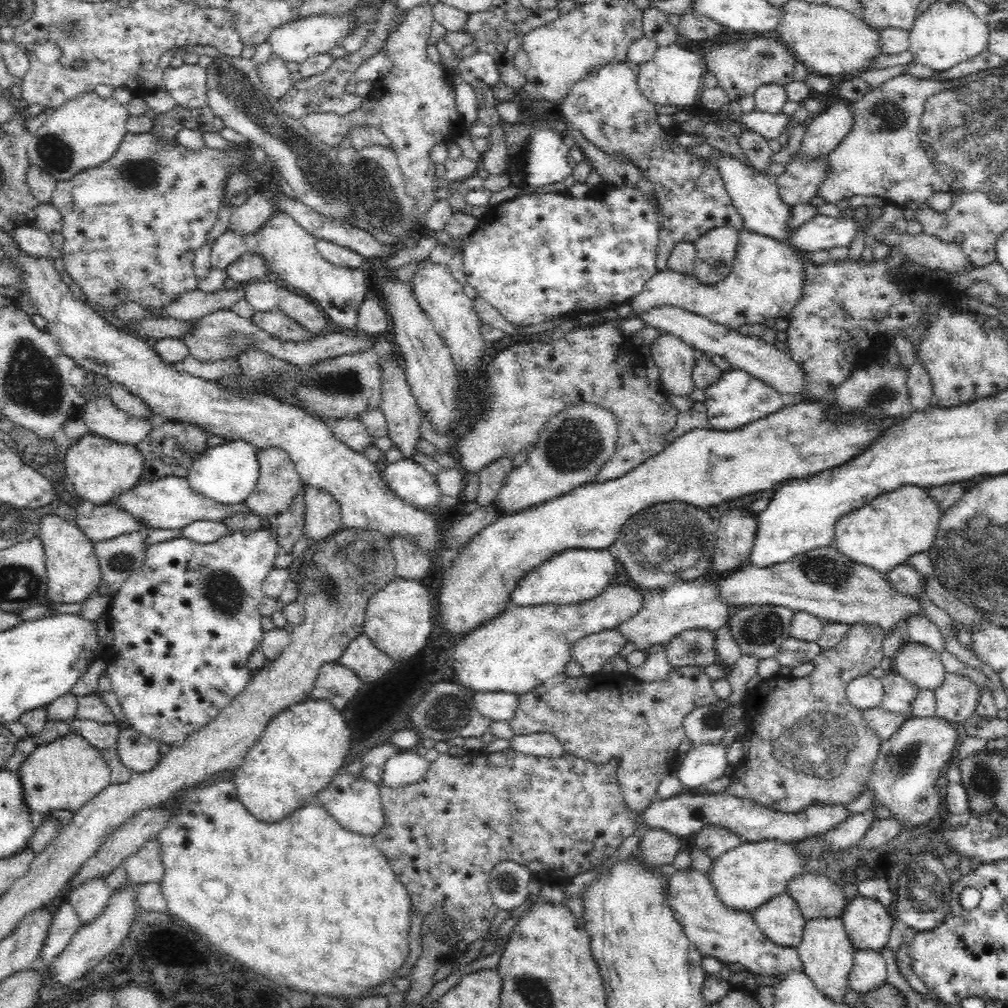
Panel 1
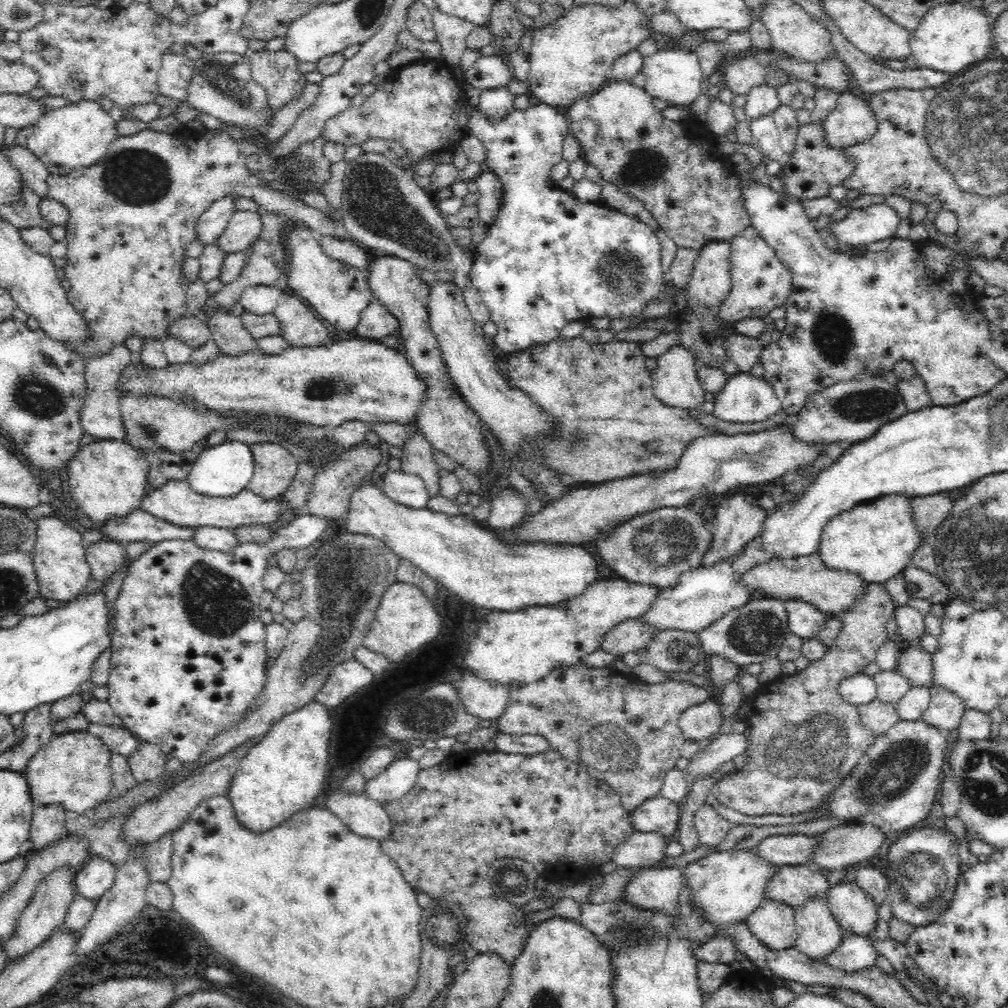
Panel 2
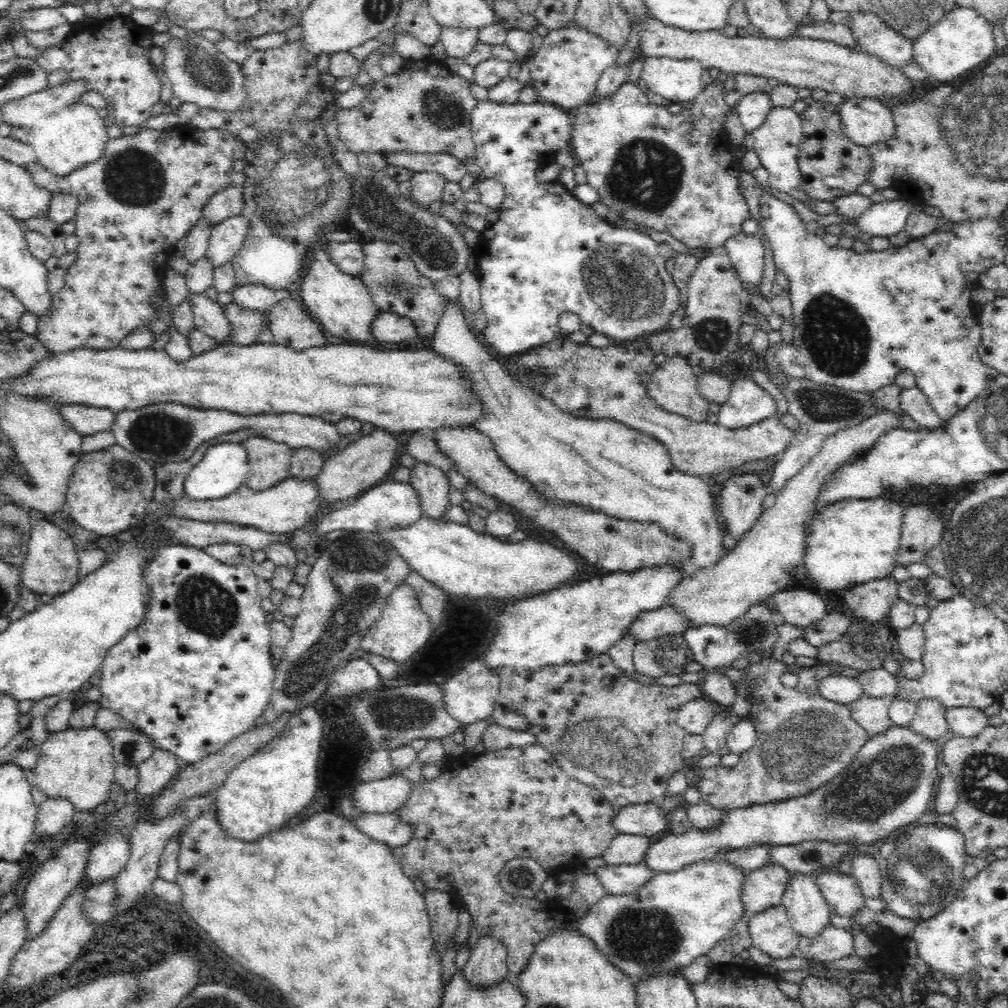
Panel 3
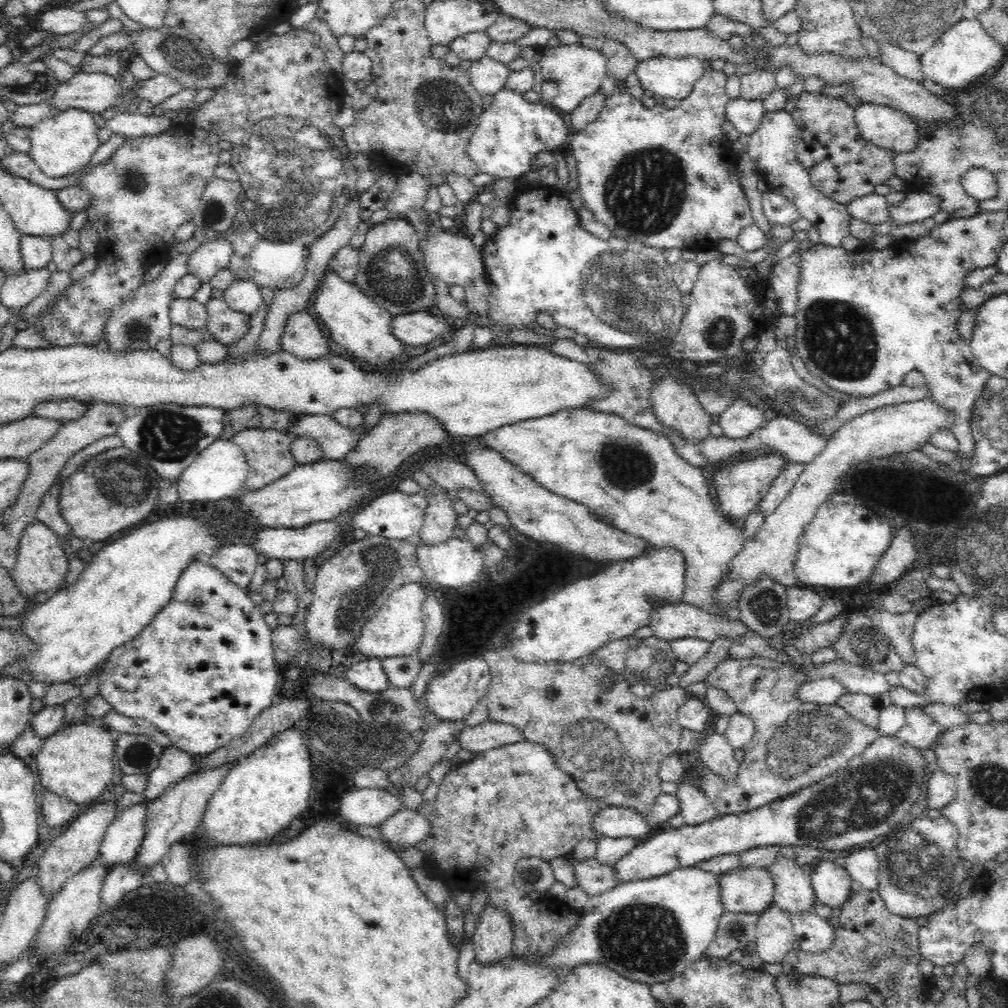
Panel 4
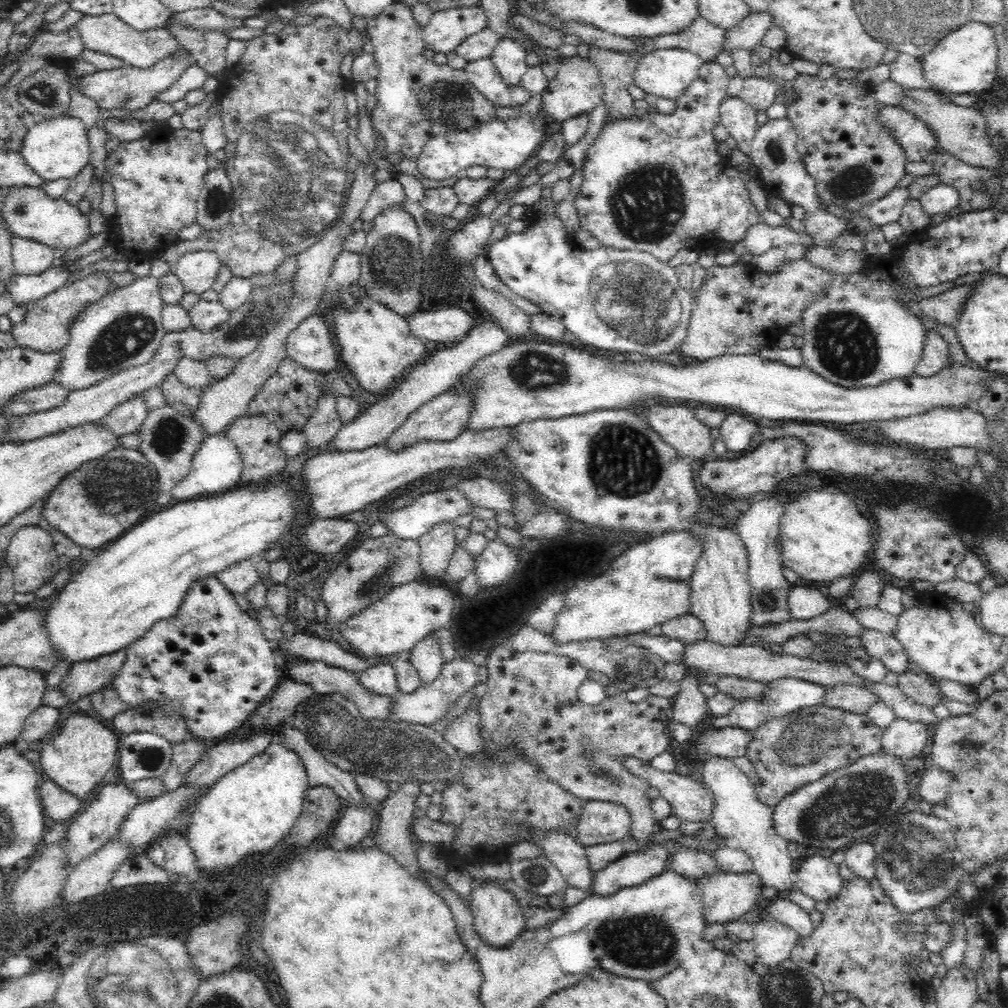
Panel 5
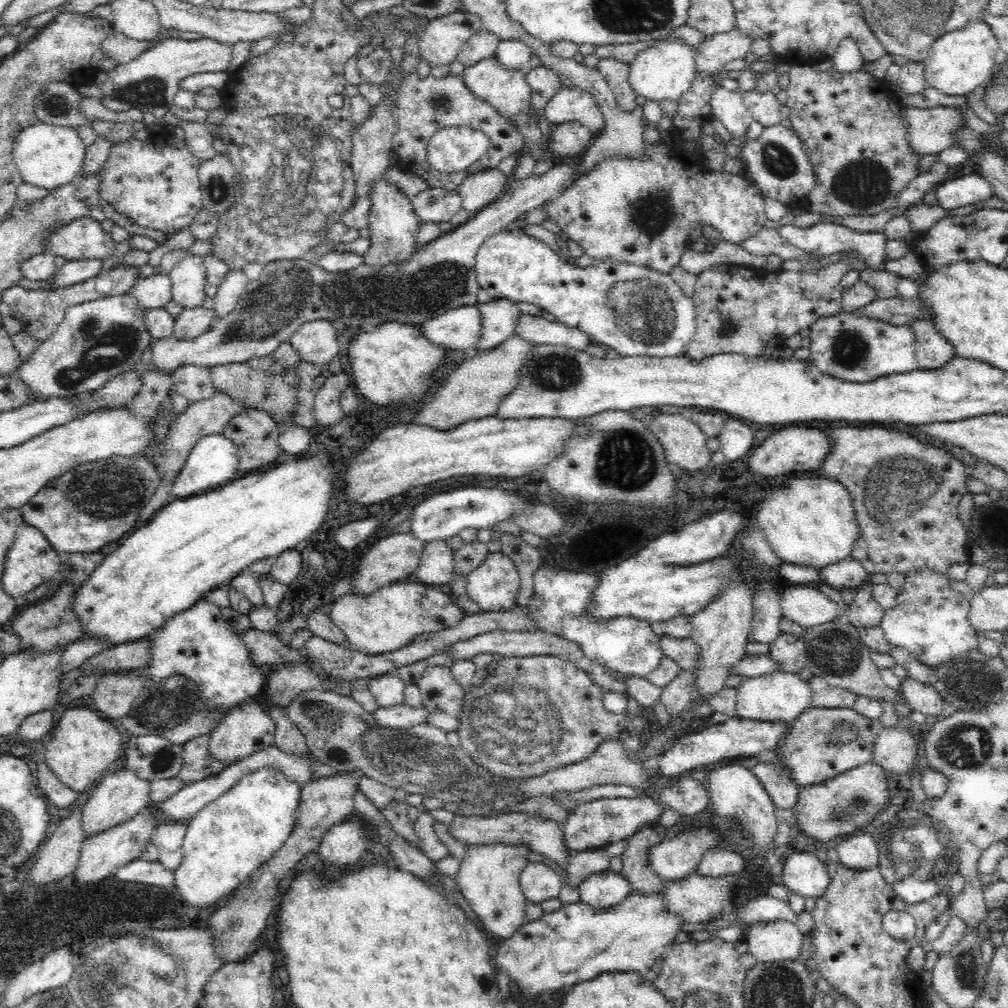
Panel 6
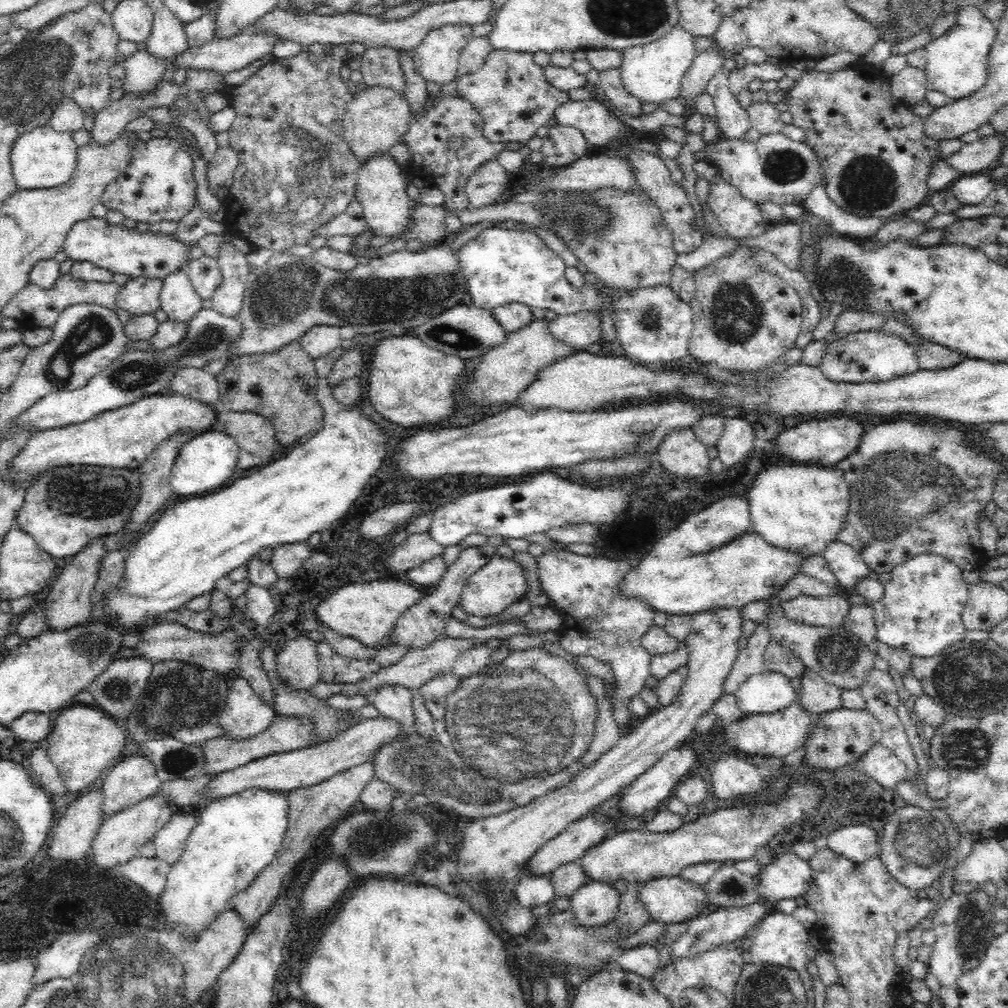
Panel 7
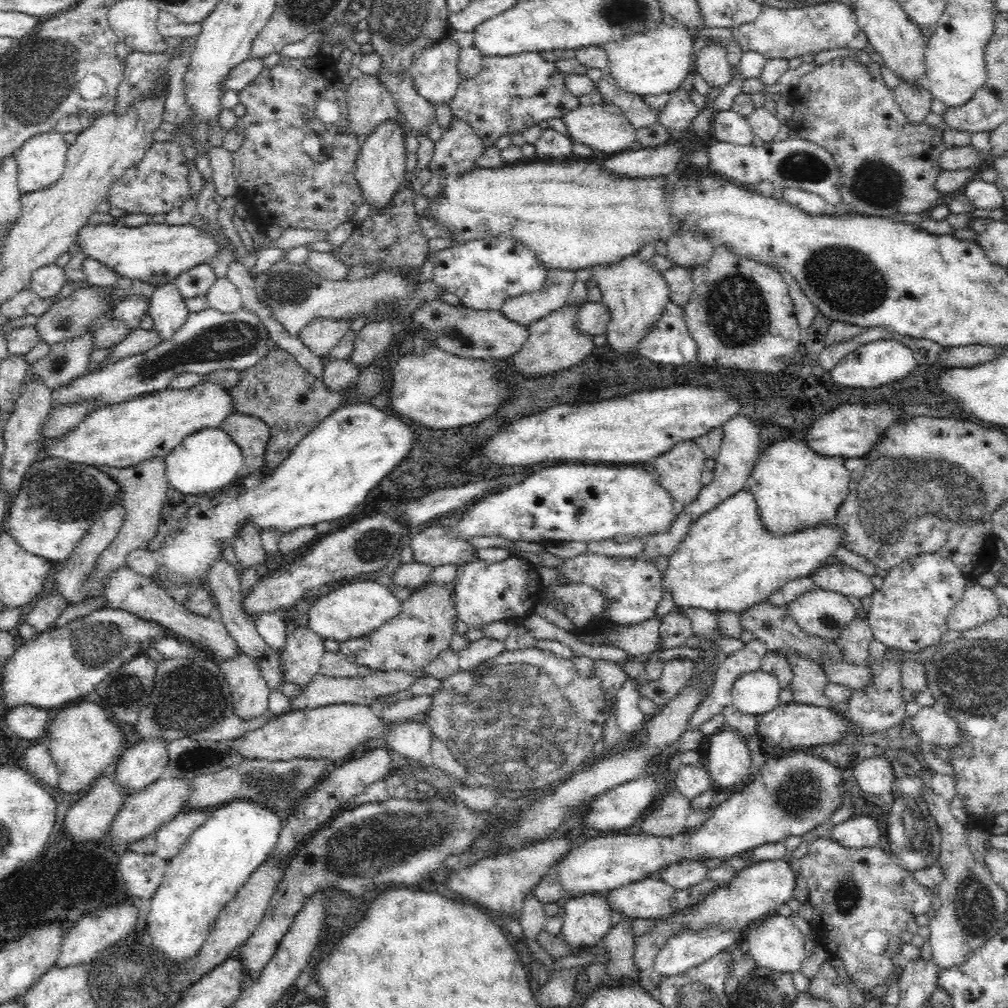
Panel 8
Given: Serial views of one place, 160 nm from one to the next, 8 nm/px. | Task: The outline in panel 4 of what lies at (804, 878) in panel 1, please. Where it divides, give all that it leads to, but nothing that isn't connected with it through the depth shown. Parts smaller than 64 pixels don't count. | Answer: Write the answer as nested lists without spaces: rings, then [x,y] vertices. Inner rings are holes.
[[[765,867],[734,868],[718,878],[718,885],[724,912],[762,912],[773,902],[774,883]]]

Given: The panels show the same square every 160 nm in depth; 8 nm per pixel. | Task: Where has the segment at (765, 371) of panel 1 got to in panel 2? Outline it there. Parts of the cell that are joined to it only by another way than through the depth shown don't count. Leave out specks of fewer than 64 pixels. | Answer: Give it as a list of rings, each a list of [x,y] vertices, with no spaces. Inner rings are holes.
[[[732,332],[725,338],[727,358],[737,364],[740,372],[747,373],[760,360],[763,345],[758,338]]]

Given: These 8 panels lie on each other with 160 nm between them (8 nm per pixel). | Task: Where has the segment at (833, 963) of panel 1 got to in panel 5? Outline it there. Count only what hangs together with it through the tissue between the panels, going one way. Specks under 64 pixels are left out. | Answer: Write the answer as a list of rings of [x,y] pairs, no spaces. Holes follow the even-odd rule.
[[[714,755],[714,758],[704,762],[704,766],[699,766],[697,776],[713,797],[711,828],[715,828],[719,835],[730,838],[736,847],[748,853],[752,859],[753,873],[760,877],[764,886],[776,888],[784,897],[791,893],[795,872],[786,848],[787,840],[773,829],[773,807],[759,800],[755,787],[732,759]]]

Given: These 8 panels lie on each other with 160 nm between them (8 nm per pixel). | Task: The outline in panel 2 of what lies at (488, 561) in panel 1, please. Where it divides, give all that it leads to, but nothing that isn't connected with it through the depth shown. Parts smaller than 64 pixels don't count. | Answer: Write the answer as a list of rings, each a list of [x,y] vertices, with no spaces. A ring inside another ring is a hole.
[[[782,428],[766,430],[766,432],[756,432],[756,434],[738,434],[738,436],[712,436],[706,438],[696,438],[694,442],[686,447],[686,452],[682,455],[682,460],[674,470],[663,470],[658,478],[650,475],[639,475],[638,478],[625,478],[622,480],[612,480],[600,486],[579,488],[570,494],[552,502],[552,506],[546,506],[540,514],[532,516],[526,520],[520,530],[516,530],[514,540],[524,540],[524,542],[551,542],[551,544],[588,544],[596,538],[606,535],[611,529],[625,522],[626,519],[645,514],[661,507],[686,507],[692,500],[714,496],[714,494],[724,494],[728,490],[740,488],[740,486],[756,486],[756,484],[766,484],[772,478],[784,476],[791,471],[798,471],[798,468],[810,465],[823,452],[826,445],[806,444],[799,442],[794,434]]]

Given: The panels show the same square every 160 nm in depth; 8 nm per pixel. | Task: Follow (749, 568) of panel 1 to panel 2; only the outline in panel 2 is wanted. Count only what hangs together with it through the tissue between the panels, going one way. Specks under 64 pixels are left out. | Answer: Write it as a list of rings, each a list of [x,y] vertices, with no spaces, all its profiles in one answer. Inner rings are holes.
[[[818,553],[796,558],[772,559],[770,562],[760,563],[743,574],[742,583],[750,589],[760,590],[766,599],[805,601],[814,605],[819,612],[826,612],[826,614],[845,613],[863,594],[866,586],[862,578],[854,573],[828,569],[822,563]]]

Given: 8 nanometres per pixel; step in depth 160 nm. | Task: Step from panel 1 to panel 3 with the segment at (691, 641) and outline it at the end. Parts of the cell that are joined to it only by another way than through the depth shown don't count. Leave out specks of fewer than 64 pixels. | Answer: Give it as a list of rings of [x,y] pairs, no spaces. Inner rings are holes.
[[[668,635],[637,642],[632,650],[632,662],[637,673],[655,679],[666,674],[684,673],[690,652],[683,635]]]

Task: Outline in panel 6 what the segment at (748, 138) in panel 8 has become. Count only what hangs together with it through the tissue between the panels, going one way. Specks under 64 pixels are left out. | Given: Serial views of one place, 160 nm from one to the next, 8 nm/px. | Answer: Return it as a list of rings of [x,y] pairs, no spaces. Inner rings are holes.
[[[720,84],[714,89],[710,105],[713,118],[720,120],[730,134],[736,138],[746,134],[753,116],[746,109],[742,96],[738,92],[730,92]]]

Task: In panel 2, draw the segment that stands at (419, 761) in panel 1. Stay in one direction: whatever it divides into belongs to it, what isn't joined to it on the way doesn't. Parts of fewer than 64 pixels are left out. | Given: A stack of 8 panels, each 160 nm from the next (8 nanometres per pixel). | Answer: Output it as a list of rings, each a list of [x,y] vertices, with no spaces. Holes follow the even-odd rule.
[[[408,756],[396,758],[384,772],[366,781],[364,793],[384,807],[386,803],[401,799],[414,788],[418,772],[420,766],[417,760]]]

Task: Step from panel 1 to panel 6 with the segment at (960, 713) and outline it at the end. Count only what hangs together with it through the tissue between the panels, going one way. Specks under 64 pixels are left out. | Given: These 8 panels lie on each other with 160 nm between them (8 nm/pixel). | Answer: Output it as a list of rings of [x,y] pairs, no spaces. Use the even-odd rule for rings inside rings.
[[[902,727],[883,728],[872,747],[870,762],[882,766],[890,776],[908,773],[917,758],[917,738],[917,733],[913,737]]]

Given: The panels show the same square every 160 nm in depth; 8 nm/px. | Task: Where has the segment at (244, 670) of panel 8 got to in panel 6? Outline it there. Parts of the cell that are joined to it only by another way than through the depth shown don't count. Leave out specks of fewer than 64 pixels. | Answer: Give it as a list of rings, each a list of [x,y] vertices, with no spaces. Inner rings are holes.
[[[254,698],[234,706],[234,709],[226,713],[224,718],[220,718],[210,736],[210,757],[232,765],[250,757],[254,752],[266,750],[274,745],[275,722],[266,714],[262,701]]]

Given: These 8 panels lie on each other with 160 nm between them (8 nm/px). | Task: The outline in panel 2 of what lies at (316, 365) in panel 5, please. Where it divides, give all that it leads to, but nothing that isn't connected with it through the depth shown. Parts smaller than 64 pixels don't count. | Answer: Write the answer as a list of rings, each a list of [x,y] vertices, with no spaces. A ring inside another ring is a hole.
[[[281,293],[274,312],[280,323],[280,337],[292,347],[314,347],[330,343],[330,329],[312,314],[300,298]]]

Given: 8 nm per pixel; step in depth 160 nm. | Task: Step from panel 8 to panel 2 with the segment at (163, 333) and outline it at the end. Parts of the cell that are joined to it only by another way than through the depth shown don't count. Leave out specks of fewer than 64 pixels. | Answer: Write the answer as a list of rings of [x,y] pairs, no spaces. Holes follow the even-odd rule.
[[[236,210],[230,216],[224,232],[218,236],[216,246],[225,252],[225,256],[247,252],[260,234],[262,226],[260,216],[261,212]]]

